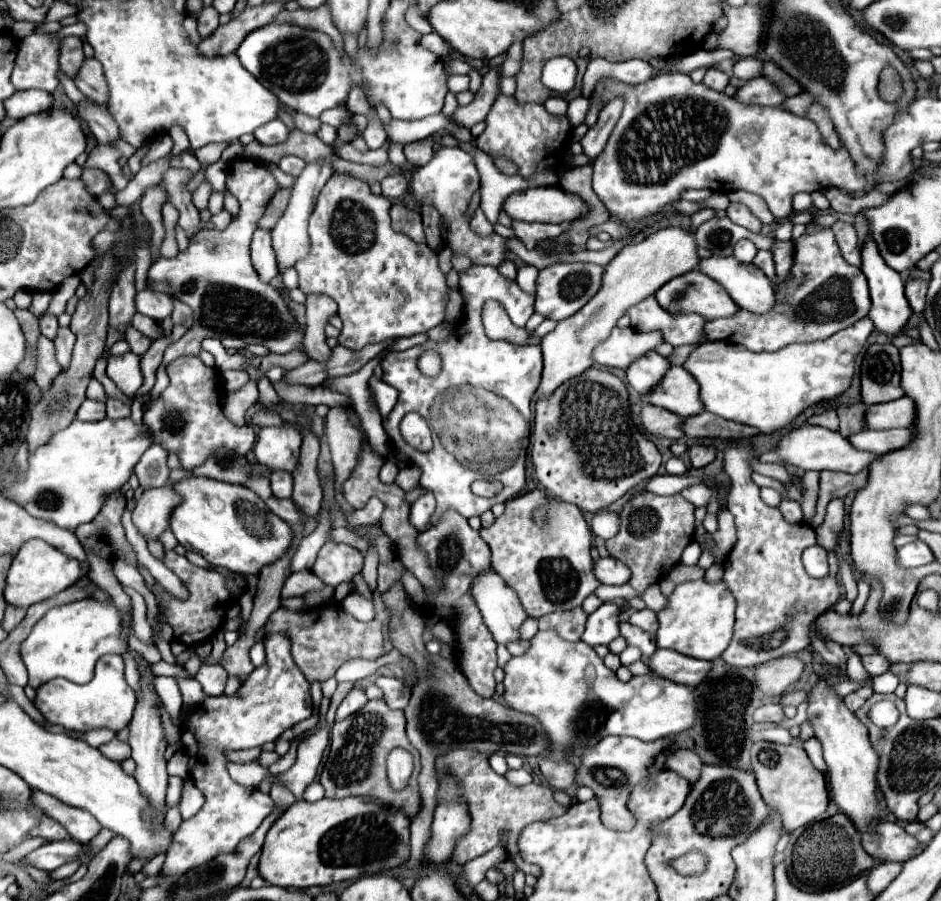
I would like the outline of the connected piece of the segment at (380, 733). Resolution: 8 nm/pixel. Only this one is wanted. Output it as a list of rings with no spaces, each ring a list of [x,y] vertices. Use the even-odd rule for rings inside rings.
[[[382,699],[368,701],[358,713],[334,723],[332,727],[332,747],[324,771],[320,775],[320,783],[326,789],[326,797],[342,799],[350,795],[366,795],[382,799],[388,805],[400,807],[410,817],[420,809],[420,793],[417,778],[421,769],[418,751],[410,745],[406,737],[406,721],[404,711],[392,711]],[[394,747],[402,747],[414,757],[414,771],[408,785],[402,791],[390,789],[386,775],[386,757]]]

